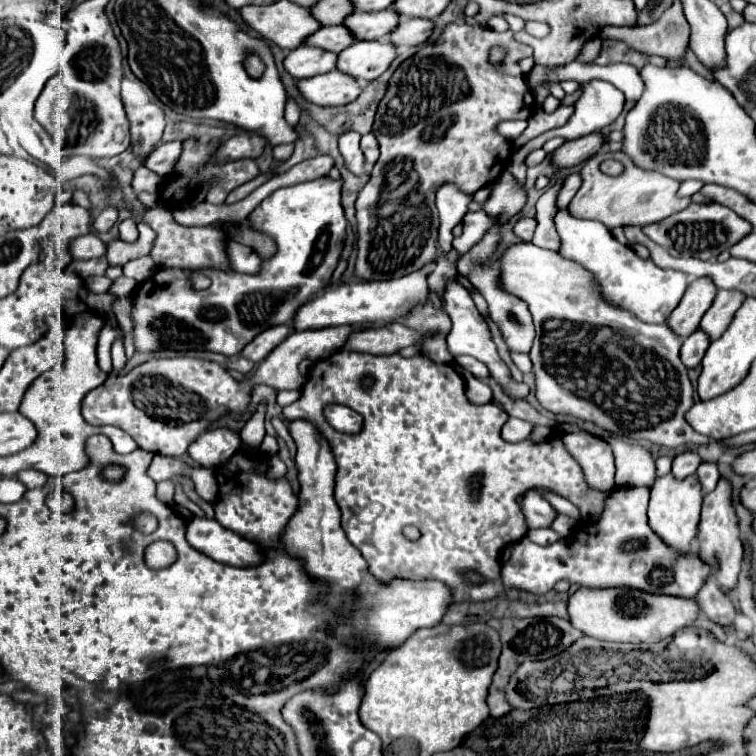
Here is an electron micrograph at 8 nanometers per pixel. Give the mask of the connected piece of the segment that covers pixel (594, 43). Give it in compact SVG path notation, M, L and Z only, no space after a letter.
M594 38L594 40L590 40L590 42L586 43L584 46L584 50L582 50L582 54L578 56L578 62L582 63L592 63L598 56L598 52L600 52L600 48L602 48L602 44L600 44L600 40L598 38Z

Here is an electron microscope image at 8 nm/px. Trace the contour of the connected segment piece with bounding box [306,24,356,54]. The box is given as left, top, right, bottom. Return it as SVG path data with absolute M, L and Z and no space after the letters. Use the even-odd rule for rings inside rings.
M324 26L320 28L316 34L308 36L306 44L310 46L318 46L330 52L342 52L344 48L348 48L348 44L352 44L356 38L352 36L352 32L348 32L346 26Z

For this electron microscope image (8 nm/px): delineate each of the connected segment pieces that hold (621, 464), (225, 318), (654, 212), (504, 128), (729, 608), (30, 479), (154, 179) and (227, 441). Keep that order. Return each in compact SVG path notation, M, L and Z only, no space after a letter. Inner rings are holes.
M622 436L606 440L616 458L616 486L652 486L656 480L656 458L644 446L634 446Z
M322 176L310 182L302 182L296 186L284 186L272 192L260 206L256 206L248 220L260 232L272 236L278 244L278 252L272 260L262 262L262 270L258 276L246 276L240 272L216 272L202 270L212 278L212 288L208 290L192 290L188 284L190 270L180 268L160 268L150 280L138 286L134 296L134 344L142 352L152 352L158 348L174 348L174 350L210 350L226 356L238 354L256 334L276 324L290 324L294 312L318 294L330 280L336 264L340 260L346 226L348 220L344 216L344 208L340 204L342 180L332 180L330 176Z
M598 152L590 160L584 162L582 166L582 186L572 198L568 210L576 218L588 218L588 220L598 220L606 228L616 228L616 226L646 226L654 224L658 220L664 220L684 208L692 202L690 198L678 198L678 180L672 180L660 172L648 172L644 168L636 168L632 160L624 152ZM606 158L620 160L624 164L624 172L620 176L606 176L600 172L600 162ZM646 218L646 220L638 220Z
M506 120L506 122L498 124L498 132L500 132L502 136L506 136L508 140L516 140L526 126L528 126L528 124L526 124L524 120Z
M712 578L702 586L702 590L696 596L698 604L702 606L702 612L722 624L722 626L734 626L734 618L738 614L734 602L728 598L728 594L724 594L718 586L718 582L714 582Z
M24 470L16 476L28 490L32 490L34 486L40 486L40 472L38 470Z
M140 166L134 174L134 180L132 180L132 188L134 192L140 192L140 190L146 190L146 192L158 192L160 188L160 176L156 176L154 172L150 172L146 166Z
M212 428L204 430L190 446L188 454L194 462L204 468L220 468L226 464L228 458L241 447L242 440L236 430L230 428Z

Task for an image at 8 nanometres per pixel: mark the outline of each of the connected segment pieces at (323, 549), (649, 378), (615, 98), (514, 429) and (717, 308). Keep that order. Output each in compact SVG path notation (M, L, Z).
M306 420L290 422L290 434L298 446L296 466L300 470L300 510L286 526L284 544L292 556L298 556L306 564L308 572L318 582L330 586L326 602L332 608L344 606L346 610L354 610L350 618L344 618L340 622L340 626L336 628L336 636L374 642L370 650L372 656L384 648L398 646L420 628L432 628L440 624L450 604L454 602L450 588L438 580L418 582L396 578L390 586L380 584L368 572L366 560L350 544L340 526L340 510L334 500L334 476L338 466L328 440L312 422Z
M532 242L510 246L502 254L500 268L502 288L522 298L530 306L534 318L536 338L530 360L534 362L536 372L536 396L546 410L590 420L610 434L624 434L632 440L650 440L668 448L684 446L688 442L708 442L708 436L698 434L684 418L694 404L694 388L688 378L688 368L680 360L682 338L676 336L666 322L646 324L632 312L610 304L586 268L562 258L558 252L538 248Z
M590 80L584 84L584 92L574 108L574 114L564 126L550 130L552 138L562 136L564 140L574 140L612 124L624 108L624 94L610 82Z
M508 418L508 422L502 426L502 438L506 442L520 442L526 440L532 434L534 424L520 418Z
M718 290L718 296L710 310L704 314L700 328L710 336L710 340L716 340L724 334L728 324L732 322L736 310L742 306L746 296L742 292L732 292L732 290Z

